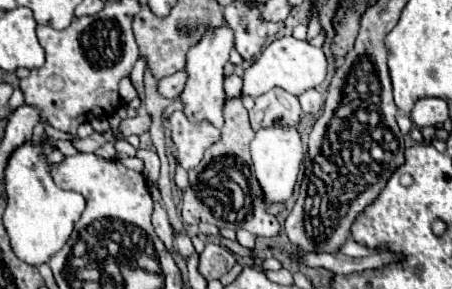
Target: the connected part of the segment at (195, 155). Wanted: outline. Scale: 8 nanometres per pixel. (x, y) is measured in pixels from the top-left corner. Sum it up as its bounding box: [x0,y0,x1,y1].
[169,111,219,171]

